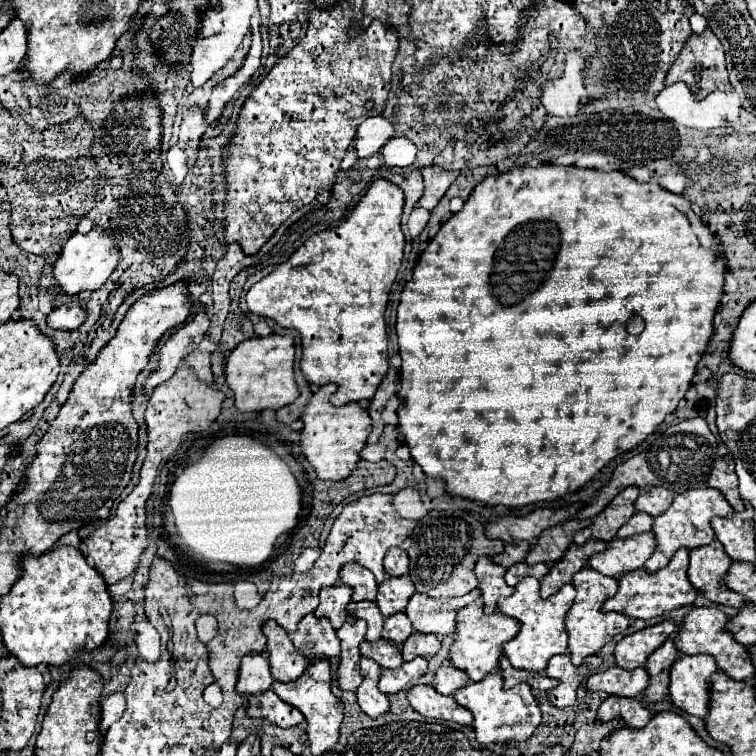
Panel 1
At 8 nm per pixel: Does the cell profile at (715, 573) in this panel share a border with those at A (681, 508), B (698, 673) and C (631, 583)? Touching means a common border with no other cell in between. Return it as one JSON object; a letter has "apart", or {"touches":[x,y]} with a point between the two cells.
{"A":{"touches":[702,546]},"B":"apart","C":{"touches":[687,574]}}

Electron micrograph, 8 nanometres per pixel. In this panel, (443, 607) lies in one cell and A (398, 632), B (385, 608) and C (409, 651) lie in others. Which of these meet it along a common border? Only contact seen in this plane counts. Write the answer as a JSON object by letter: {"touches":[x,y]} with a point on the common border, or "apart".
{"A":{"touches":[409,620]},"B":{"touches":[409,600]},"C":{"touches":[427,633]}}

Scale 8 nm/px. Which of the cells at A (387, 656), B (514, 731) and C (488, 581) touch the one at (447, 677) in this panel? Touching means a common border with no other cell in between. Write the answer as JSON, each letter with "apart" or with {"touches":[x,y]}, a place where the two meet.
{"A":"apart","B":{"touches":[460,688]},"C":"apart"}

